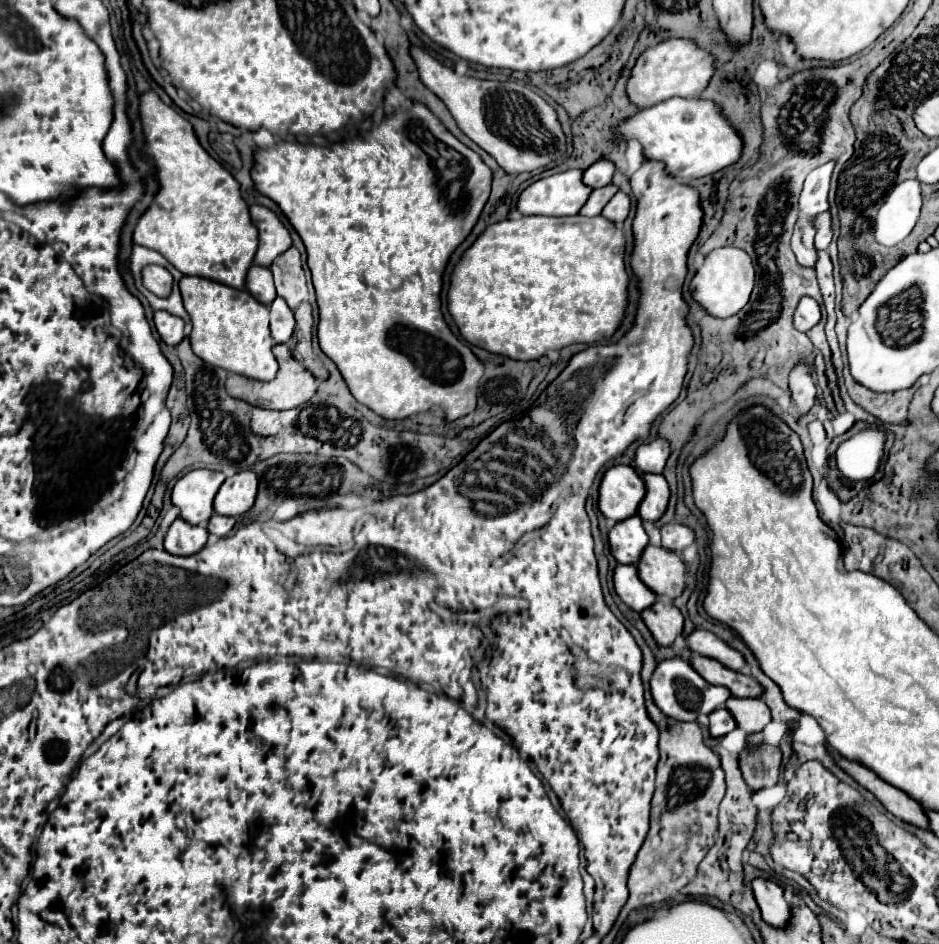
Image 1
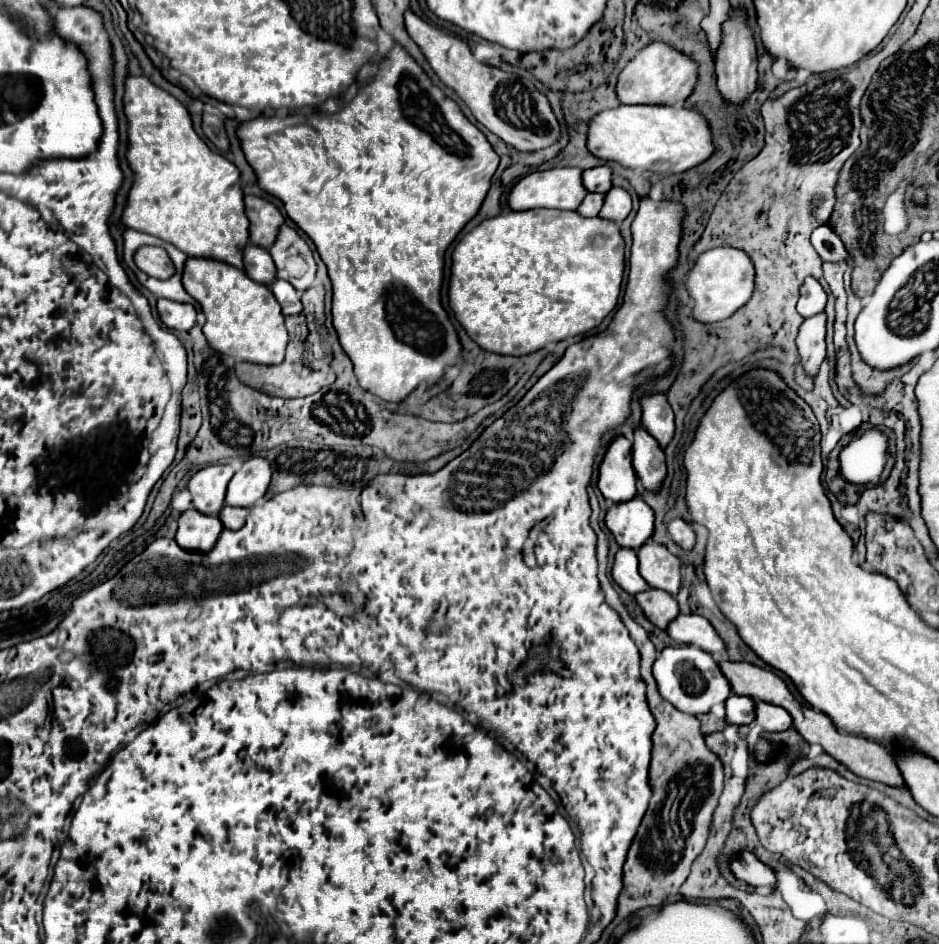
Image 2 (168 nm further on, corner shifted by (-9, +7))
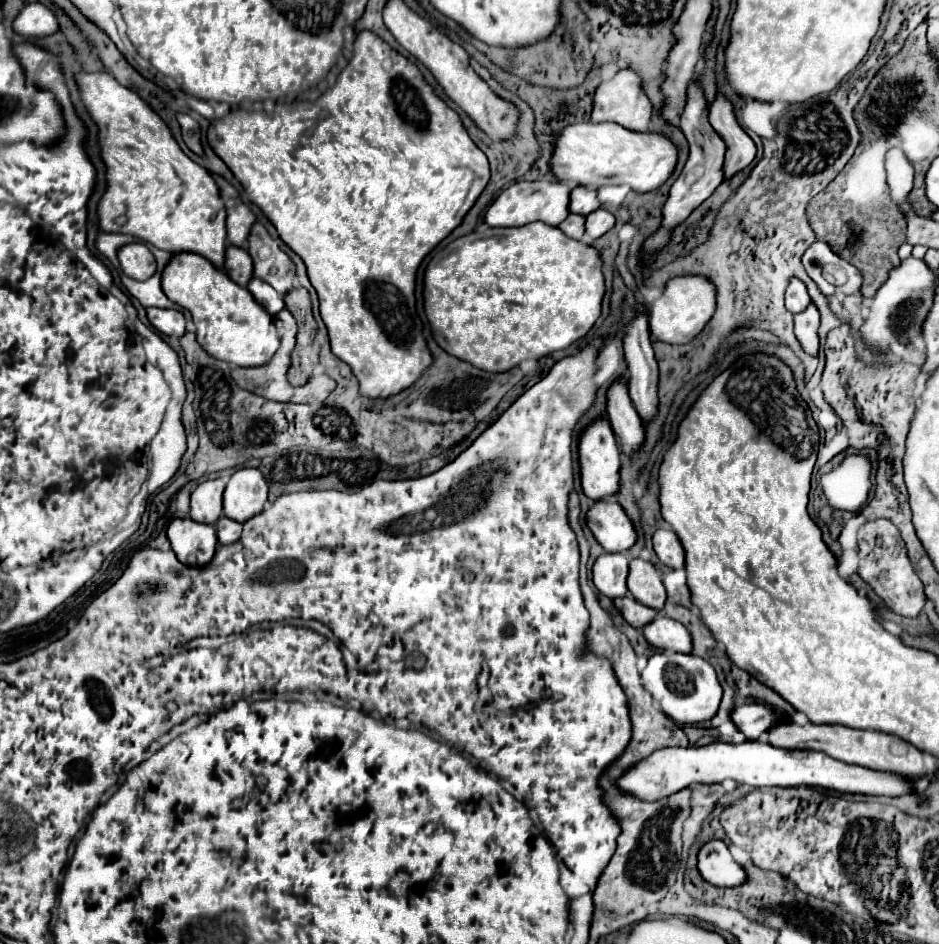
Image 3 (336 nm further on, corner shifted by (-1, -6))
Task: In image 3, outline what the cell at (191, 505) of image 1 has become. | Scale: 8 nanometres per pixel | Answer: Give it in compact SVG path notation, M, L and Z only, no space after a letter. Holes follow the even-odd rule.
M220 478L198 484L190 500L190 518L202 524L214 524L222 514L224 486L226 484Z

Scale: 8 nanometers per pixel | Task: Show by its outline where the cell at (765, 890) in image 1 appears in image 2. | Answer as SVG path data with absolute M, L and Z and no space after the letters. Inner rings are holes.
M742 851L734 855L730 859L730 871L736 879L746 881L752 887L768 887L768 889L776 887L774 871L762 861L758 861L756 855L750 851Z

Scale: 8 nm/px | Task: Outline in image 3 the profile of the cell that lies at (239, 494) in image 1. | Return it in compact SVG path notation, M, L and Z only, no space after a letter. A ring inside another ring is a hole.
M240 468L232 474L224 490L224 514L236 522L246 522L264 508L268 486L258 468Z

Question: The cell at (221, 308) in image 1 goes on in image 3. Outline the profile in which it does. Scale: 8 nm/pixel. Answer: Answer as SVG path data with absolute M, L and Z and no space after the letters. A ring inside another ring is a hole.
M176 254L168 262L162 278L164 294L186 308L196 324L198 344L216 360L224 360L234 366L252 368L264 366L280 348L280 338L272 316L254 300L248 288L238 286L226 272L216 270L206 258L198 254Z

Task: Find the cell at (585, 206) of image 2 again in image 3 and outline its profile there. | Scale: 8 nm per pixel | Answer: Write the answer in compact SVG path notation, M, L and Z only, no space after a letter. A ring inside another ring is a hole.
M570 214L564 224L560 224L558 228L564 230L564 234L568 234L568 238L574 238L574 240L580 240L584 236L584 222L586 222L586 216L582 214Z

